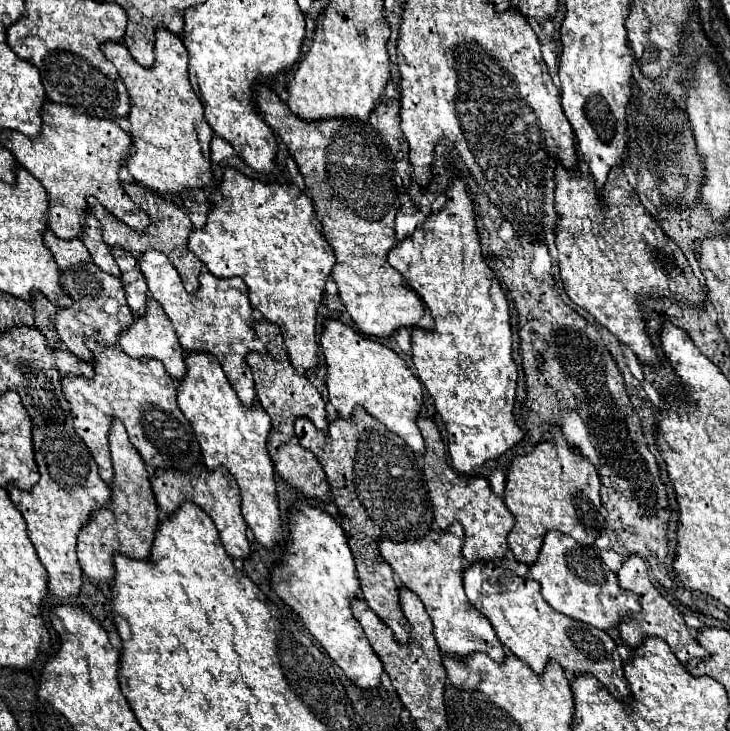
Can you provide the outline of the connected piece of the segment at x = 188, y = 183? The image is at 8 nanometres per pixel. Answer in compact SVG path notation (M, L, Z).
M157 27L157 39L155 39L155 65L151 69L141 67L131 59L131 53L123 43L103 43L101 51L105 57L115 65L119 71L121 79L125 81L129 89L129 99L131 99L131 141L133 141L133 151L127 159L127 169L133 175L133 179L147 189L153 189L155 193L183 193L191 189L205 189L213 185L213 175L211 175L211 139L213 139L213 129L207 125L203 117L203 105L199 97L195 95L191 83L189 83L189 55L187 49L183 47L181 39L175 37L173 33L167 33L165 27Z

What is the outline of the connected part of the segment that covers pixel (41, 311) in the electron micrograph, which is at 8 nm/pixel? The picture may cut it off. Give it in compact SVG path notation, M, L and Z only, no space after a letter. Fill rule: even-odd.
M35 291L33 295L33 307L35 307L35 323L39 323L39 331L45 335L47 343L55 347L55 343L59 341L57 333L55 333L55 313L59 311L51 301L45 299L45 295L41 291Z

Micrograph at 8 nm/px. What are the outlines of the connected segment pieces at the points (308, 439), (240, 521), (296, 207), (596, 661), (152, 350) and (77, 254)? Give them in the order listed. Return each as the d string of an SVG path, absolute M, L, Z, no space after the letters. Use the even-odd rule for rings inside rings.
M355 407L349 419L331 421L327 433L315 429L315 425L303 417L295 421L295 431L299 443L315 453L327 475L331 495L343 519L343 529L357 563L363 599L377 617L393 629L397 643L407 645L411 623L401 611L399 587L389 563L379 553L379 539L399 543L419 539L433 529L433 507L429 503L429 489L423 475L423 457L415 457L403 439L387 431L387 427L367 415L363 407ZM353 501L361 503L361 507L351 509L355 507Z
M203 465L193 467L187 475L179 475L179 471L157 471L155 477L151 479L151 487L153 487L157 505L163 511L163 515L175 513L179 509L179 505L183 505L185 501L195 503L213 519L227 555L231 559L241 559L241 561L247 559L247 555L251 553L249 539L247 539L247 523L241 515L239 487L229 471L225 471L225 469L207 471Z
M235 169L223 173L223 183L219 195L213 195L215 211L207 217L203 231L193 229L189 239L189 249L203 261L203 265L221 279L241 277L249 289L251 305L265 317L265 321L275 323L283 331L283 339L289 351L289 359L297 369L317 369L319 367L319 345L315 337L317 309L325 293L325 283L335 265L335 253L323 235L321 221L313 211L311 199L301 193L295 185L265 183L249 179Z
M495 563L469 565L463 571L465 593L469 601L491 621L505 649L509 649L515 657L527 663L535 675L543 675L547 663L557 661L569 677L589 673L599 679L617 701L633 703L617 645L605 631L579 623L575 619L567 619L565 615L555 611L541 597L539 583L535 583L531 577L517 577L513 571L505 571L501 567L485 567L483 573L481 565Z
M149 299L149 303L147 303L147 315L135 317L135 323L121 335L119 345L129 357L135 357L135 359L143 359L143 357L159 359L165 365L165 371L169 373L169 377L173 381L181 381L183 375L187 373L187 363L185 363L187 355L185 355L183 347L177 341L177 333L173 329L173 323L169 321L169 317L161 309L161 305L155 303L153 299Z
M49 229L45 231L43 237L45 237L45 245L53 253L61 271L67 271L69 267L79 267L83 263L91 263L91 255L89 255L89 251L87 251L87 247L83 245L81 239L65 241L65 239L55 237Z

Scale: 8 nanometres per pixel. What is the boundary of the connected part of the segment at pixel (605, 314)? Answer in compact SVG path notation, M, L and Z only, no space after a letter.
M621 167L611 171L601 197L607 201L605 213L591 175L583 177L579 169L555 169L555 205L561 215L555 243L559 249L559 271L565 293L575 305L591 313L597 323L627 345L641 365L655 367L661 361L645 331L645 301L673 297L679 307L695 307L695 311L699 311L707 307L709 293L691 271L683 251L643 207Z

